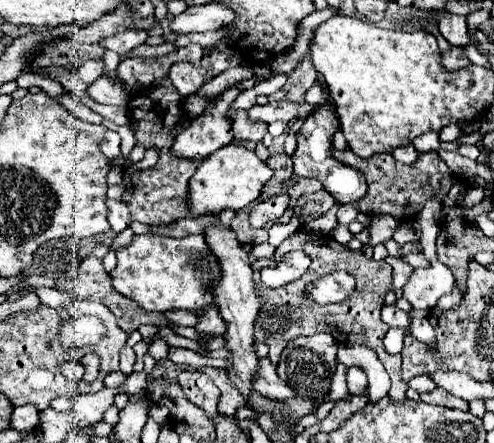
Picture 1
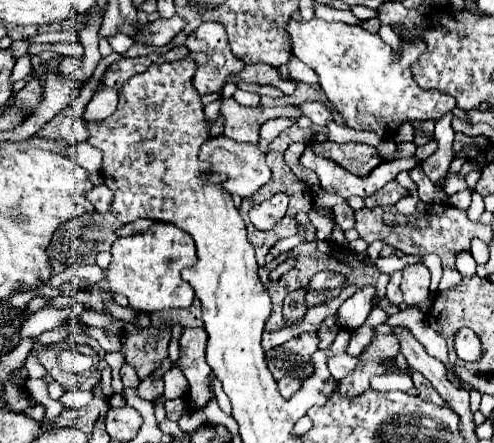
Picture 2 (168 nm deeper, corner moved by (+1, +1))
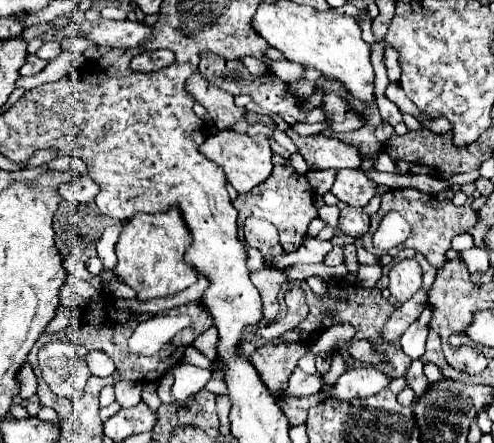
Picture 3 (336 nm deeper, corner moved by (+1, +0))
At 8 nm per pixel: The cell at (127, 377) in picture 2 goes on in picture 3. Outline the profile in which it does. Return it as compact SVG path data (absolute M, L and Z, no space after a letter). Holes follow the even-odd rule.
M137 381L115 383L115 399L121 407L137 405L141 401L141 383L137 383Z

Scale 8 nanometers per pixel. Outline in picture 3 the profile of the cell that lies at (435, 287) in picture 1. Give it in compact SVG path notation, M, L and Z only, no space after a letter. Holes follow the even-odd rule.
M405 259L399 261L391 271L389 271L389 291L391 295L399 301L405 303L417 289L421 289L421 267L415 259Z

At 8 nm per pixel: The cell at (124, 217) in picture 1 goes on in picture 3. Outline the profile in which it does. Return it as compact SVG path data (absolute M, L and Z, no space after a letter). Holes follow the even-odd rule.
M73 173L77 179L73 179L71 183L65 183L59 187L59 193L67 199L67 201L79 201L79 203L91 203L95 201L97 193L99 193L99 185L95 185L95 181L89 175L81 175L81 173Z

